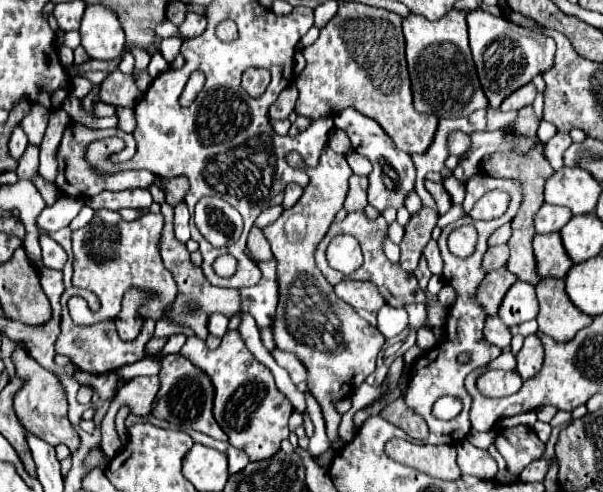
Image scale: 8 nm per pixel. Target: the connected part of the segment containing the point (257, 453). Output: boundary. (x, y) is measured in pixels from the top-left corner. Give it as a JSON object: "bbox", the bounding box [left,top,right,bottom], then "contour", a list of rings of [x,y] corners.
{"bbox":[183,331,293,461],"contour":[[[229,331],[217,349],[209,349],[203,339],[191,335],[183,345],[183,357],[201,367],[215,385],[213,415],[221,429],[227,433],[229,443],[243,449],[249,461],[261,461],[275,455],[281,441],[289,437],[287,421],[293,413],[291,401],[277,389],[273,373],[261,365],[247,349],[239,331]]]}

